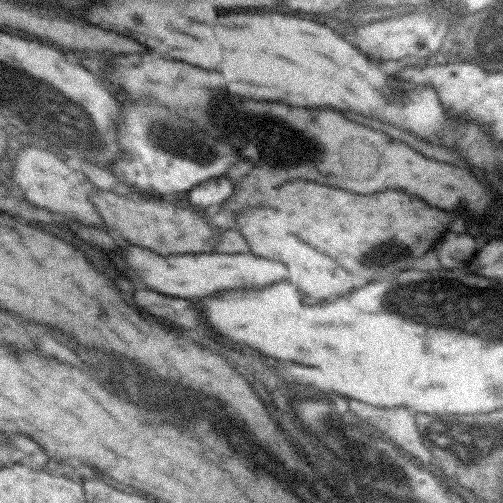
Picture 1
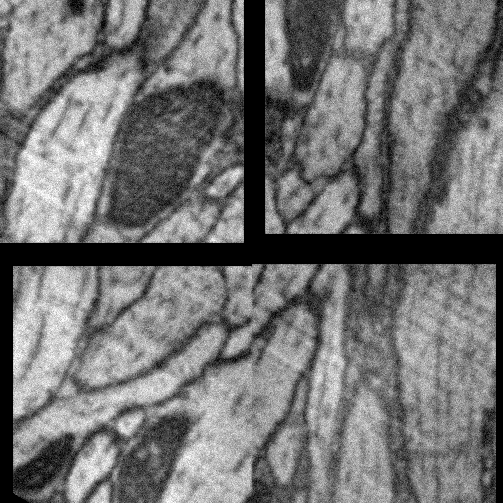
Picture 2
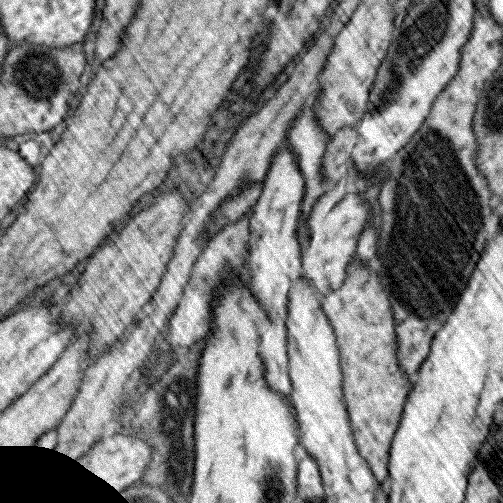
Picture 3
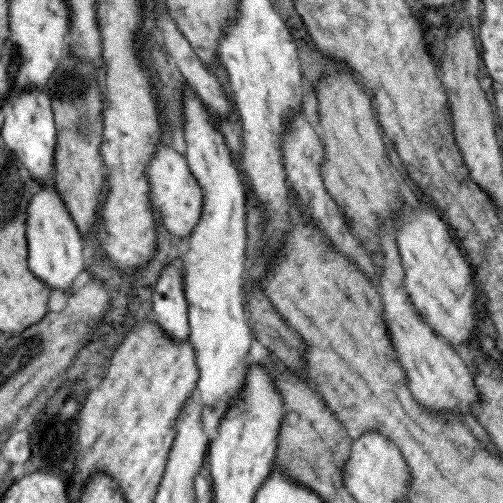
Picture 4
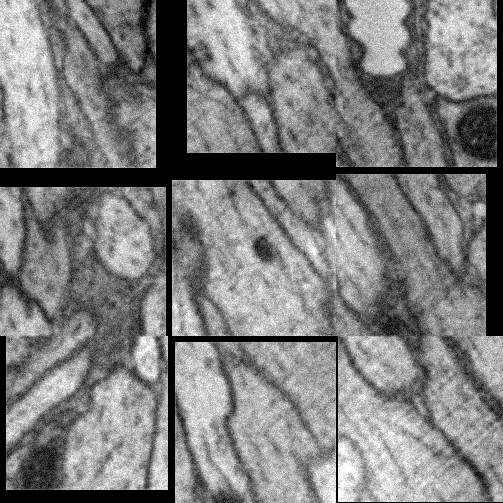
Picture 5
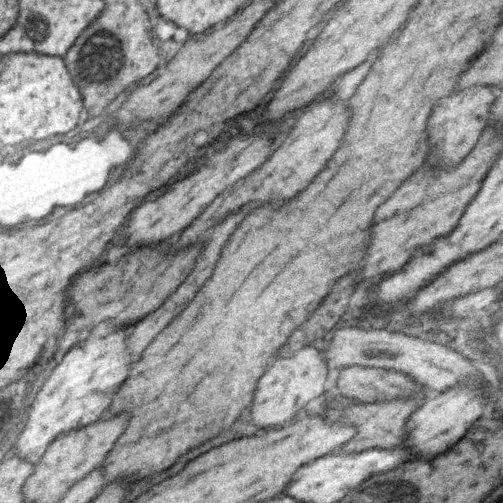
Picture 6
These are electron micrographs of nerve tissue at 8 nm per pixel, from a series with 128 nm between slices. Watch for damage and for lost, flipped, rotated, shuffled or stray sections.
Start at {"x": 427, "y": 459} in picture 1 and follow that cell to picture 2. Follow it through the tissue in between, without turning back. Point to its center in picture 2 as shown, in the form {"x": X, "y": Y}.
{"x": 283, "y": 449}

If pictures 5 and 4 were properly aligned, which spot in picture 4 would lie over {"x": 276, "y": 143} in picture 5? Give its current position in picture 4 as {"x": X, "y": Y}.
{"x": 297, "y": 131}

